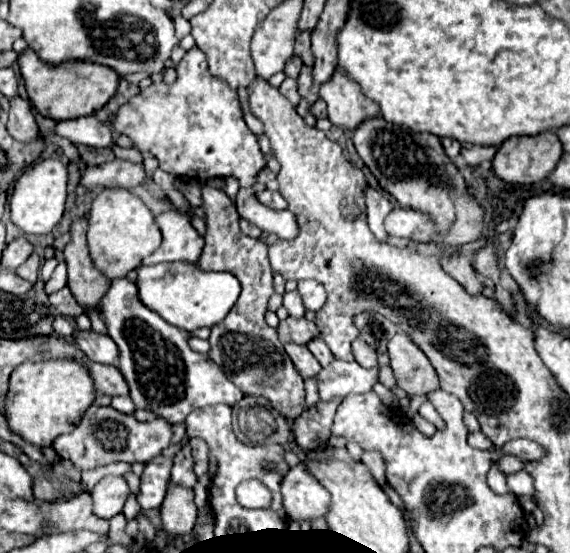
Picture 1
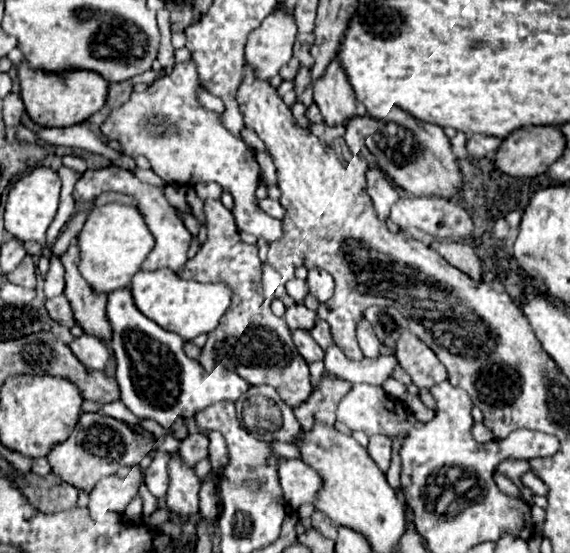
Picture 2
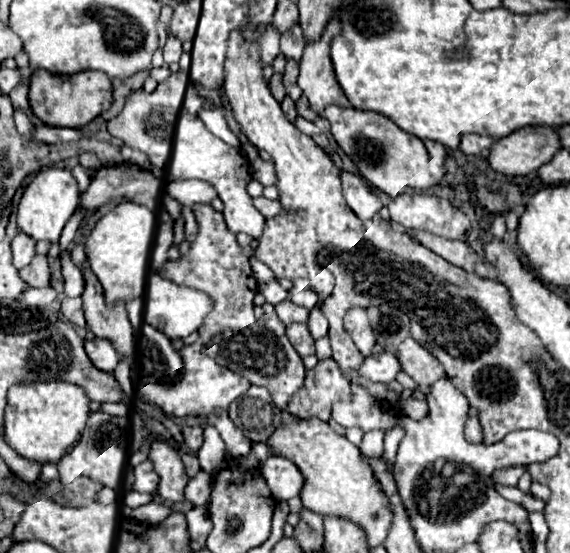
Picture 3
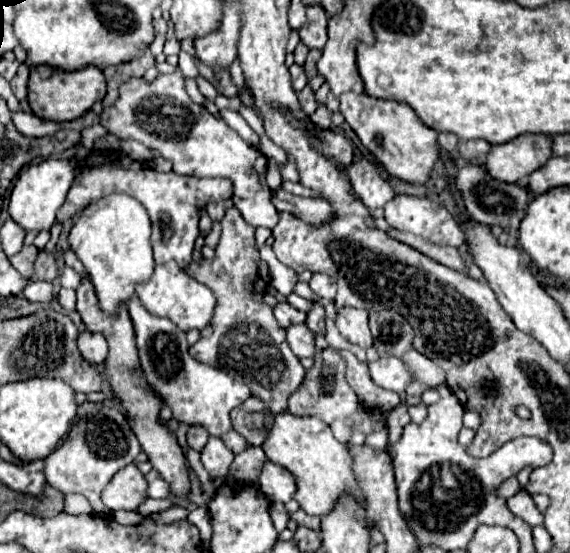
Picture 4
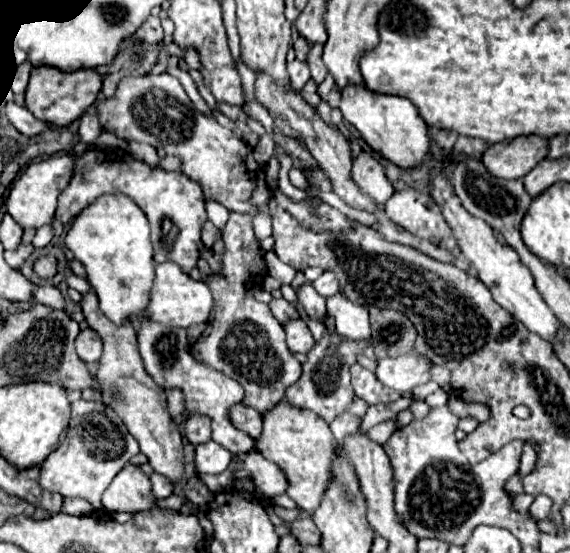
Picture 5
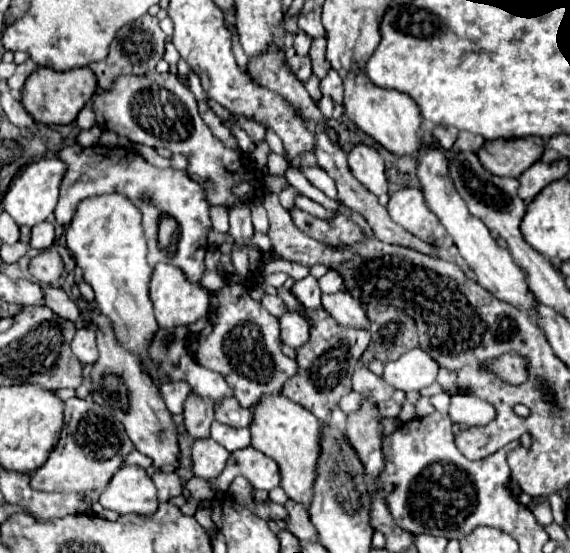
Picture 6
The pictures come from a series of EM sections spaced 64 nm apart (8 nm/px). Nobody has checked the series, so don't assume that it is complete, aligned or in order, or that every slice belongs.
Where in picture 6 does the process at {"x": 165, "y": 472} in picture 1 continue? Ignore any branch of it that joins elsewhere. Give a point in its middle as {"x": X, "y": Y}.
{"x": 169, "y": 486}

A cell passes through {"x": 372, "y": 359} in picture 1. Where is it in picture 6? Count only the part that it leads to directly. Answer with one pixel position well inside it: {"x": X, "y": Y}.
{"x": 347, "y": 311}

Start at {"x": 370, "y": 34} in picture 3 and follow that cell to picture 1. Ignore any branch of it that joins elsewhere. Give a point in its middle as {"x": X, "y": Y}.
{"x": 446, "y": 59}

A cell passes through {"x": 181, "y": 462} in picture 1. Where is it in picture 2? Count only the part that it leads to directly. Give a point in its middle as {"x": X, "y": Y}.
{"x": 195, "y": 447}

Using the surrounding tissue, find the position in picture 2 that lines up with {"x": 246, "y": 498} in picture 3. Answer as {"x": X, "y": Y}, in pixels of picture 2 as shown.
{"x": 254, "y": 498}

